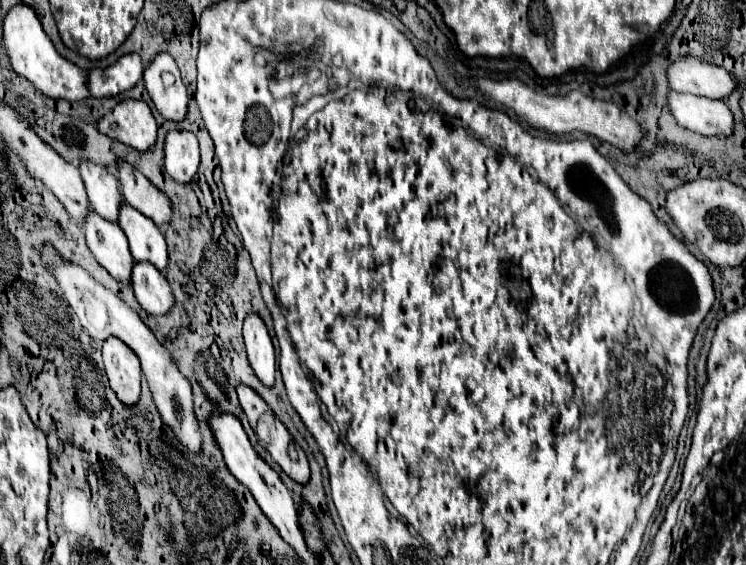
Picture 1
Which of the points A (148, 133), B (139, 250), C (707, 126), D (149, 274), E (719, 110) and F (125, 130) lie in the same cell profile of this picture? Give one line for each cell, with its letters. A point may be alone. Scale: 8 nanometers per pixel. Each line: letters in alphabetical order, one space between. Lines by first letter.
A F
B
C E
D

